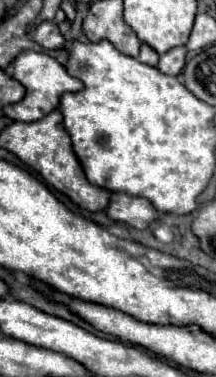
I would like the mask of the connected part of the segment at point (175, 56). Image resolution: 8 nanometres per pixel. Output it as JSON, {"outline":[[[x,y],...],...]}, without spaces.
{"outline":[[[173,48],[173,50],[169,50],[167,54],[163,54],[159,58],[159,64],[157,64],[157,68],[163,74],[171,74],[171,76],[177,76],[183,66],[185,66],[185,48]]]}

